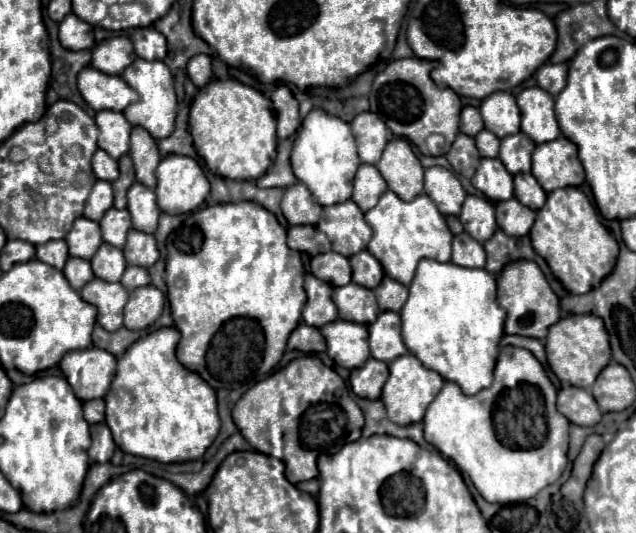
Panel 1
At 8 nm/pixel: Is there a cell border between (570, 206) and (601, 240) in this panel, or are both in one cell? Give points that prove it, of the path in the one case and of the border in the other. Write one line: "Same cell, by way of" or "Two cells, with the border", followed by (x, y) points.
Same cell, by way of (588, 222)

